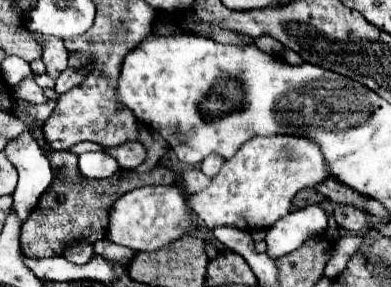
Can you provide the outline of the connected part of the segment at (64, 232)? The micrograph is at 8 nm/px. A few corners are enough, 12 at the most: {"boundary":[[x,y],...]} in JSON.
{"boundary":[[117,171],[55,179],[21,229],[27,257],[105,239],[109,207],[127,191],[173,185],[177,173]]}

